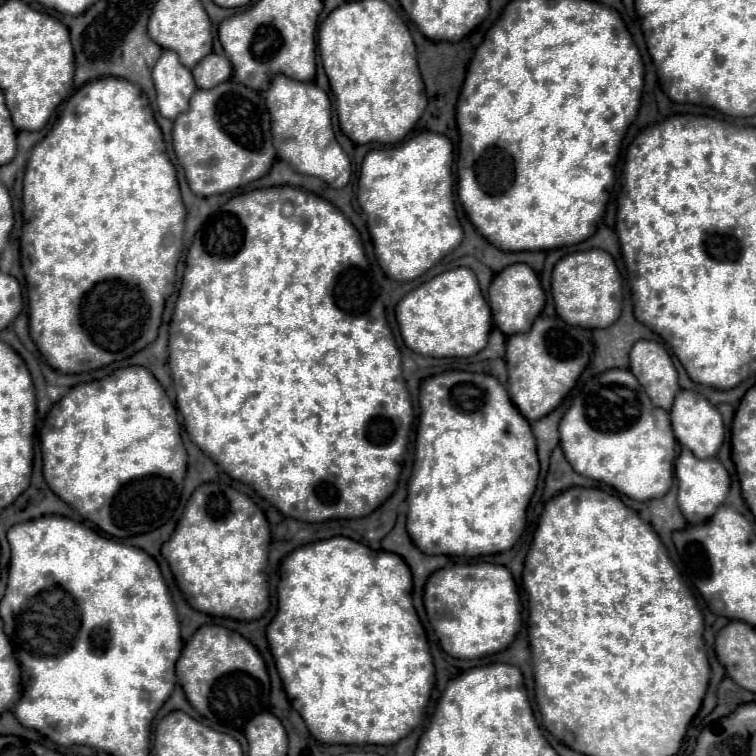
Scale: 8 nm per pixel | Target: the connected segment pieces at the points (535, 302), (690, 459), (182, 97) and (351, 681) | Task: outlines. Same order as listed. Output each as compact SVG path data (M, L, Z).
M526 263L508 265L490 283L490 287L488 287L488 303L490 303L490 309L492 309L494 323L504 335L524 333L526 329L530 329L530 325L534 323L534 319L538 317L538 313L544 307L544 291L540 287L538 275Z
M682 449L682 453L678 455L676 463L674 463L674 471L676 471L676 479L678 479L678 507L682 511L682 515L686 517L688 523L700 523L704 519L708 519L710 515L714 515L714 511L722 505L722 501L728 495L730 489L730 477L728 471L722 467L722 463L714 457L702 461L698 457L694 457L688 449Z
M164 51L152 69L158 111L166 119L176 119L188 109L188 101L196 91L190 69L186 69L174 51Z
M335 536L330 539L310 543L304 547L294 549L288 553L280 565L280 583L276 587L278 591L278 613L272 619L272 623L266 629L266 639L270 645L270 651L276 661L276 669L280 673L280 679L284 683L284 691L292 703L292 707L302 715L302 719L308 725L308 731L314 739L322 743L340 743L340 745L392 745L406 737L414 727L417 727L424 715L424 707L430 700L430 691L434 685L434 665L428 653L428 643L424 629L414 613L412 599L408 593L412 593L412 575L408 565L400 555L384 553L384 551L370 551L368 546L345 536Z

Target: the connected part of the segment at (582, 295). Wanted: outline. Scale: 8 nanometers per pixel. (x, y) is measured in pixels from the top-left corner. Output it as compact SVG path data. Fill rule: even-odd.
M580 251L560 259L552 271L552 297L556 313L568 323L582 329L608 327L621 313L622 278L614 259L606 251Z

